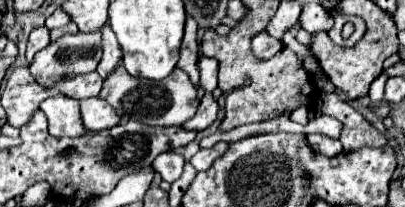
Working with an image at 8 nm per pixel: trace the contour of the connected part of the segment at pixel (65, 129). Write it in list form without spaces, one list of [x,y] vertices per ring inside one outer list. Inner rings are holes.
[[[50,97],[40,109],[48,117],[48,131],[52,137],[82,137],[88,129],[80,117],[80,101],[66,97]]]

